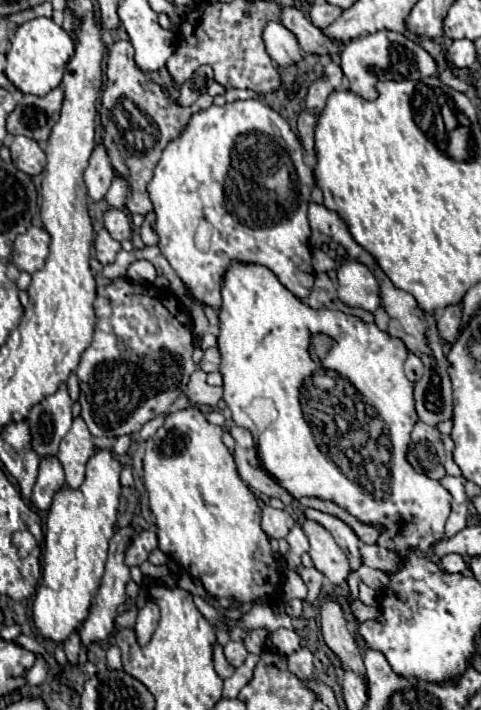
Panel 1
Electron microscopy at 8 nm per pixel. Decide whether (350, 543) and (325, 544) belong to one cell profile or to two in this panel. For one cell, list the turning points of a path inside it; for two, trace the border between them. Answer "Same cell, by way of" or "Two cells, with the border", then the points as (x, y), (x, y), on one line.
Two cells, with the border (307, 519), (316, 520), (323, 528), (331, 532), (335, 542), (337, 542), (349, 559), (350, 571)

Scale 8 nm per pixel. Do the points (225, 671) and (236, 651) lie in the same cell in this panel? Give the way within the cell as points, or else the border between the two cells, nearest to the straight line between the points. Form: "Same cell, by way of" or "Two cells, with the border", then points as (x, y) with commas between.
Two cells, with the border (224, 647), (224, 653), (227, 657), (227, 660), (229, 661), (229, 664), (231, 664), (231, 666), (234, 666), (236, 669)

